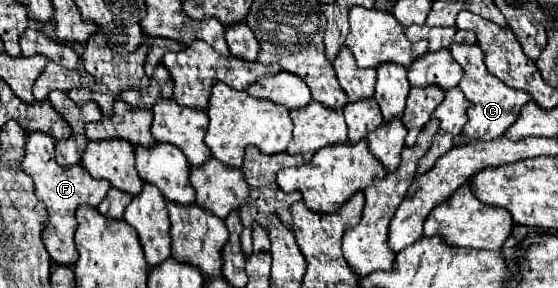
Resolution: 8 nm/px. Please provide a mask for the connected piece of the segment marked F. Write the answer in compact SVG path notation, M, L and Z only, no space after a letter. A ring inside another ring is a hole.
M31 133L27 135L25 141L25 159L23 159L23 169L27 175L33 177L35 181L35 189L37 189L37 197L45 203L47 213L49 213L49 225L43 233L43 241L45 247L51 255L51 261L55 265L69 265L73 267L77 261L77 249L75 249L75 229L77 229L77 219L75 219L75 211L83 205L89 207L97 207L97 203L103 201L103 197L109 191L109 181L105 179L93 179L89 177L89 173L85 173L83 167L75 165L69 169L63 169L61 165L57 165L55 161L55 151L53 151L53 139L45 133Z

